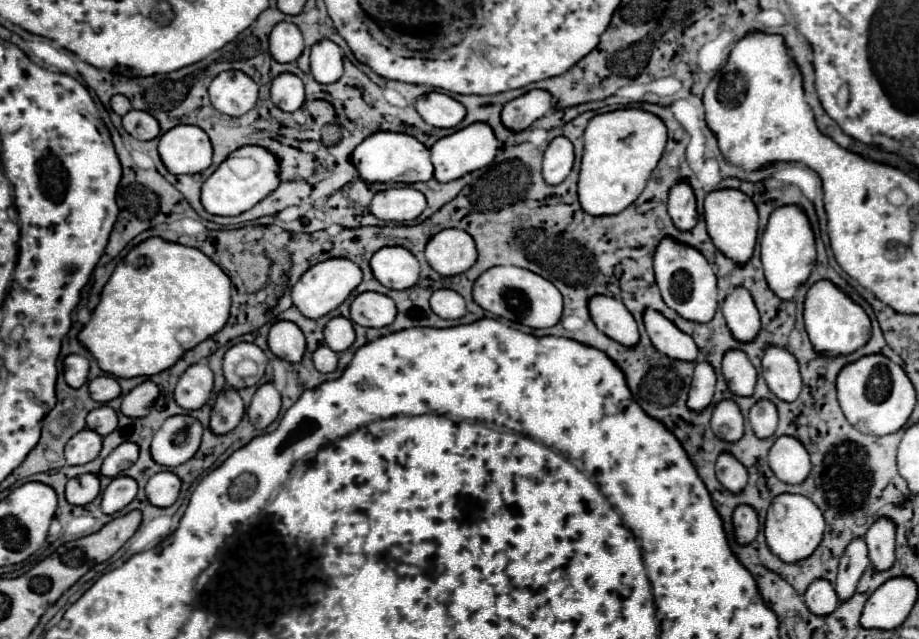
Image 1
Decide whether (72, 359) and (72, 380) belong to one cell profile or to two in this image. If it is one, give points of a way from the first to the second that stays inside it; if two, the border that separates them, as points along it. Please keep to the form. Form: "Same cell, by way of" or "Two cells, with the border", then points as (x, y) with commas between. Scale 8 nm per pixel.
Same cell, by way of (82, 370)

